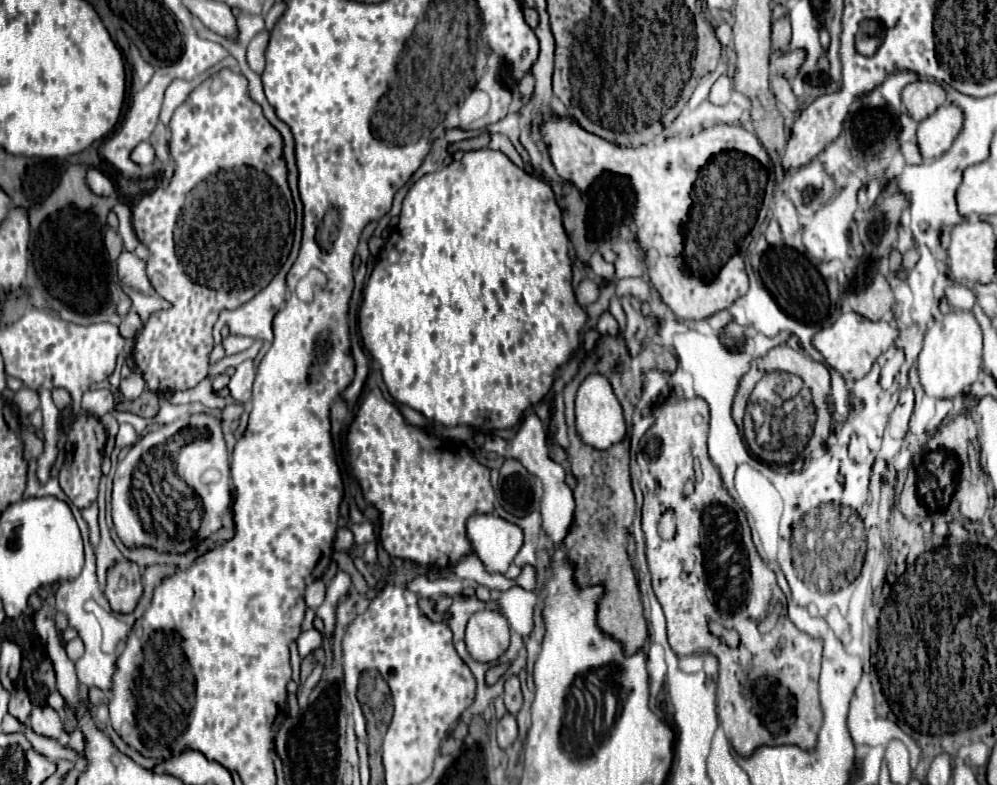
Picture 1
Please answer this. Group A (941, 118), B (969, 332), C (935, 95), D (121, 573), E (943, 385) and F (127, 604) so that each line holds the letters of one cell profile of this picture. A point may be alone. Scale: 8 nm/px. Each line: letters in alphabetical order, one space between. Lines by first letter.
A
B E
C
D F

